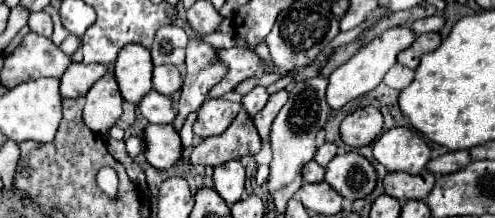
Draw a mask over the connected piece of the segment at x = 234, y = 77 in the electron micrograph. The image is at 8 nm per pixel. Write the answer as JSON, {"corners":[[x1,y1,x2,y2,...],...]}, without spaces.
{"corners":[[229,48,229,50,219,50,219,58,229,66,229,72,225,74,225,78,215,84,209,92,211,98,219,98,225,96,227,92,231,92,239,82,251,78,253,74,259,72,259,68,263,68,263,62,259,60,259,56,253,50,243,50,243,48]]}

